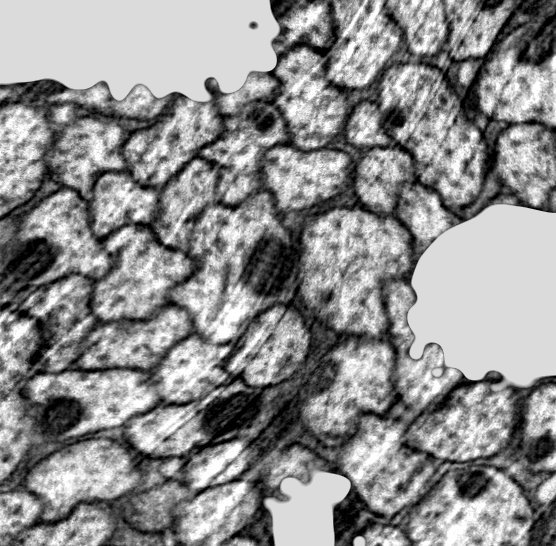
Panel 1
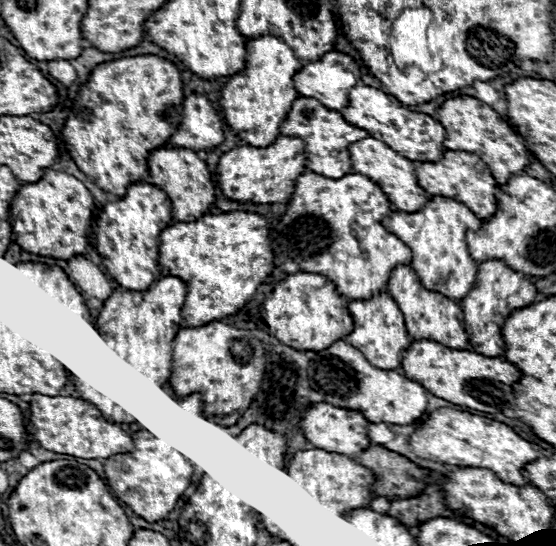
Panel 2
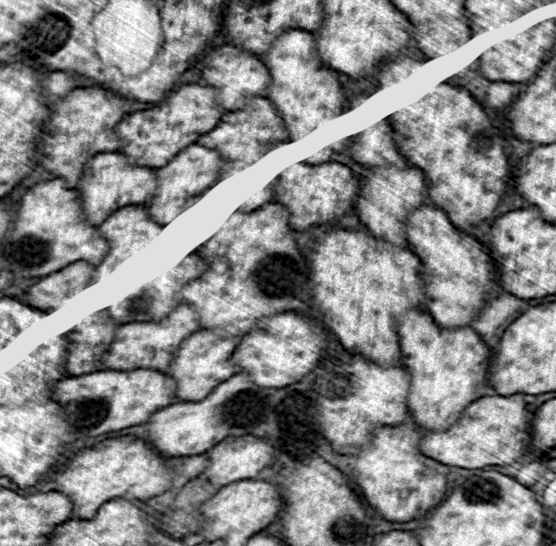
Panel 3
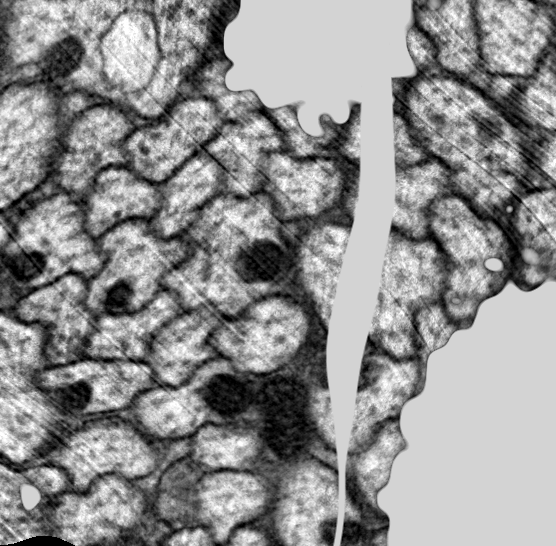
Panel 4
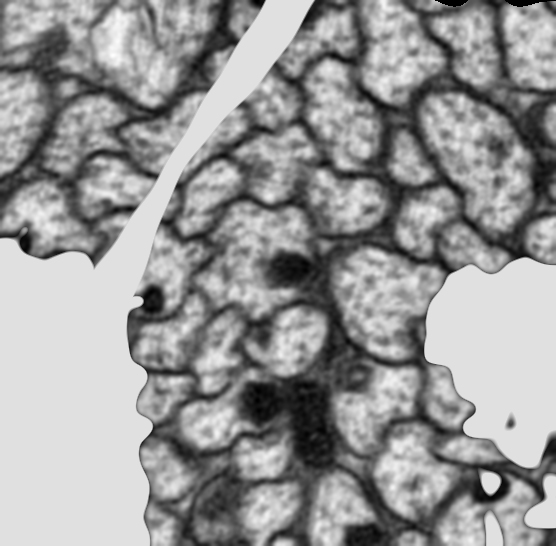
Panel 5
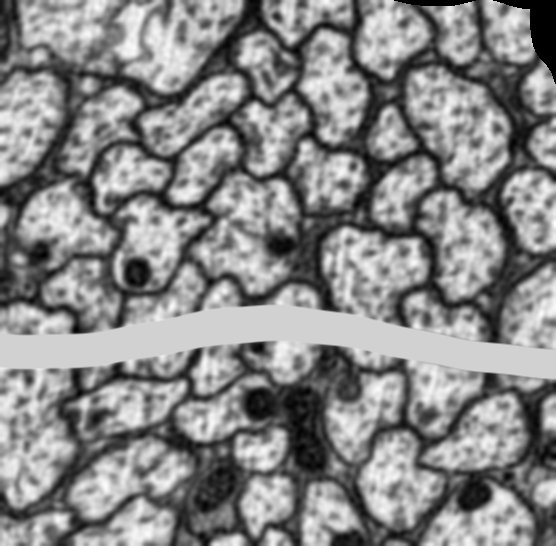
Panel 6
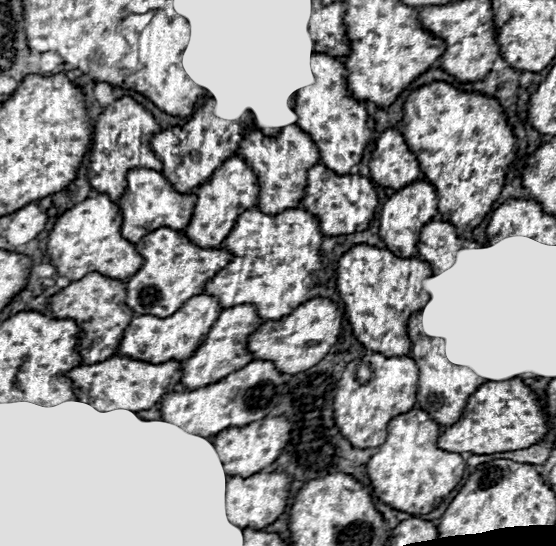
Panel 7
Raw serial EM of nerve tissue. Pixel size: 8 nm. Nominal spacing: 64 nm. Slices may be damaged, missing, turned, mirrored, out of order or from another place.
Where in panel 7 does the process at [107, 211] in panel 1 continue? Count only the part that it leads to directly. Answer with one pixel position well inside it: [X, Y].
[151, 201]

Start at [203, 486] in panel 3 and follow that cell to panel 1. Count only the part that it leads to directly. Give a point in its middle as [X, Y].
[151, 512]

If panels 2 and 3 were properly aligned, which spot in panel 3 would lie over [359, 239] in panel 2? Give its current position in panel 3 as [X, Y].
[225, 285]

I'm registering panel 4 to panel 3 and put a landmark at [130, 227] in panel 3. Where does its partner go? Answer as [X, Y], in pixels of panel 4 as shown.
[126, 241]

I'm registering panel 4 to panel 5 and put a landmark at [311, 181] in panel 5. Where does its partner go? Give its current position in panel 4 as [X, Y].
[278, 169]

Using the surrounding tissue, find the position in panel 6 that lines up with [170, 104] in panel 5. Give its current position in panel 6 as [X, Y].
[183, 88]

